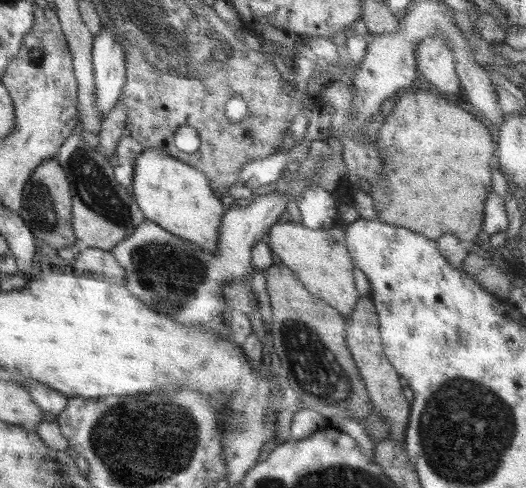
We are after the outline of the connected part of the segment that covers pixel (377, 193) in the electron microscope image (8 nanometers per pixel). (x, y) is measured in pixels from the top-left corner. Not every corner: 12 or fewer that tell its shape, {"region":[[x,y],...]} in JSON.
{"region":[[400,92],[375,144],[380,221],[430,240],[482,230],[484,119]]}

